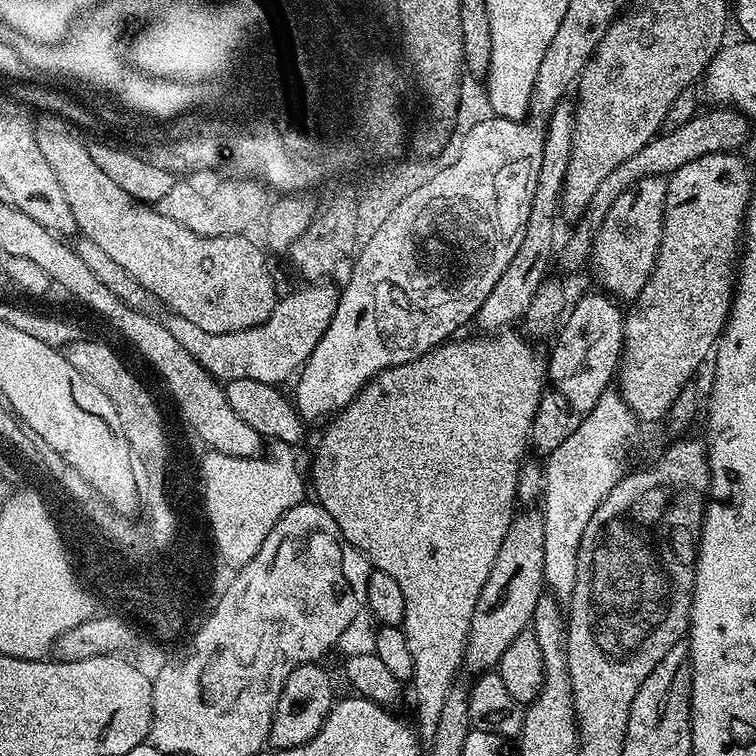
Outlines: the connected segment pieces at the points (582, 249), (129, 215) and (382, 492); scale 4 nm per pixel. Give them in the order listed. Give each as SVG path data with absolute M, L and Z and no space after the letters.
M712 106L709 109L709 112L697 111L696 116L690 118L686 126L678 126L678 130L667 130L663 134L658 134L649 144L642 146L638 154L633 154L632 157L626 158L626 162L614 166L614 170L610 170L610 174L602 178L598 190L594 190L594 195L590 197L586 210L575 221L576 229L573 230L572 236L566 237L565 240L563 237L554 256L555 267L560 267L564 272L576 272L583 264L585 267L589 263L592 257L593 239L610 206L614 206L614 202L618 202L618 197L626 194L626 190L630 190L630 186L634 186L642 178L667 177L682 166L686 166L686 162L694 162L694 158L739 149L738 146L743 142L744 135L750 127L748 117L731 106Z
M44 114L39 117L40 121L35 121L32 133L38 142L38 150L42 150L42 154L46 157L46 162L50 162L50 170L54 170L54 175L58 177L58 183L62 185L62 194L66 194L66 202L70 202L70 214L74 214L74 222L76 223L79 235L83 239L94 242L94 246L106 250L106 254L110 254L110 258L114 258L114 262L118 262L118 266L122 266L126 270L126 274L130 274L130 278L134 278L140 285L148 291L157 301L160 300L175 315L186 318L186 322L194 322L194 326L202 326L202 330L210 330L214 334L226 334L234 330L250 330L254 326L258 326L262 322L266 322L266 318L270 318L270 310L274 310L278 293L276 293L276 284L272 281L272 272L268 269L268 260L264 257L265 249L255 244L252 240L247 240L247 235L223 236L222 238L210 238L202 234L194 234L194 230L186 230L186 226L182 226L178 222L174 222L174 218L166 218L166 214L162 214L155 207L149 206L147 203L134 200L130 194L126 194L126 190L122 190L122 186L118 186L114 182L111 171L105 170L102 166L98 166L98 162L94 162L89 145L83 144L77 133L70 127L69 122L61 116Z
M501 330L501 331L499 331L499 332L497 332L497 333L495 333L495 334L476 334L476 337L474 337L474 338L473 338L473 340L460 340L460 339L461 339L461 338L452 338L452 339L449 339L449 340L448 340L448 341L447 341L447 342L445 342L445 343L443 343L443 344L438 344L438 345L436 345L436 347L435 347L435 348L432 348L432 349L430 349L430 350L429 350L429 351L428 351L428 352L427 352L427 353L426 353L426 354L422 354L422 355L421 355L421 356L420 356L420 357L418 357L418 358L417 358L417 359L416 359L416 360L411 360L411 361L410 361L410 362L406 362L406 363L405 363L405 364L399 364L399 365L398 365L398 366L394 366L394 367L393 367L393 368L388 368L388 369L386 369L386 370L385 370L385 372L380 372L380 373L378 373L378 374L377 374L377 375L376 375L376 377L374 377L374 379L372 379L372 381L371 381L371 382L370 382L370 383L369 383L369 384L368 384L368 385L367 385L367 386L365 386L365 388L361 388L361 389L360 389L360 393L359 393L359 394L358 394L358 395L356 395L356 398L355 398L355 400L352 400L352 401L350 401L350 402L349 402L349 404L347 404L347 406L345 406L345 407L344 407L344 408L341 408L341 409L340 409L340 411L339 411L339 412L337 412L337 413L335 413L335 415L333 415L333 416L332 416L332 417L331 417L331 420L330 420L330 423L332 423L332 425L330 425L330 426L329 426L329 428L328 428L328 429L326 429L326 430L325 430L325 432L324 432L324 437L322 437L322 438L321 438L321 440L320 440L320 445L318 445L318 446L317 446L317 448L316 448L316 457L314 457L314 458L313 458L313 460L312 460L312 480L311 480L311 476L310 476L310 488L311 488L311 491L312 491L312 488L313 488L313 490L314 490L314 491L316 491L316 496L315 496L315 499L316 499L316 500L317 500L317 501L318 501L318 503L319 503L319 504L320 504L320 505L321 505L321 506L322 506L322 507L323 507L323 508L324 508L324 509L325 509L325 510L326 510L326 514L330 514L330 518L334 518L334 522L338 522L338 530L342 530L342 534L343 534L343 535L344 535L344 536L345 536L345 537L346 537L346 539L348 539L348 541L350 541L350 543L352 543L352 545L354 545L354 547L356 547L356 548L357 548L357 550L358 550L358 551L360 551L360 552L363 552L363 553L364 553L364 555L365 555L365 556L367 556L367 557L368 557L368 563L369 563L369 565L371 565L371 567L372 567L372 568L373 568L373 569L375 569L375 571L378 571L378 572L385 572L385 573L386 573L386 574L390 574L390 578L394 578L394 582L398 582L398 587L400 587L400 588L401 588L401 590L402 590L402 598L406 598L406 614L405 614L405 615L404 615L404 622L403 622L403 625L402 625L402 627L403 627L403 630L404 630L404 633L405 633L405 634L406 634L406 642L407 642L407 644L409 644L409 645L410 645L410 655L412 655L412 657L413 657L413 658L414 658L414 670L415 670L415 671L416 671L416 672L415 672L415 674L414 674L414 675L412 675L412 678L411 678L411 681L410 681L410 687L412 687L412 692L413 692L413 694L414 694L414 695L416 695L416 704L417 704L417 708L416 708L416 720L417 720L417 721L416 721L416 720L415 720L415 723L416 723L416 724L417 724L417 725L418 725L418 736L419 736L419 739L420 739L420 740L421 740L421 741L424 741L424 742L430 742L430 741L431 741L431 740L432 740L432 739L433 739L433 738L434 738L434 730L435 730L435 729L436 729L436 727L437 727L437 726L438 726L438 717L440 717L440 716L441 716L441 714L442 714L442 706L443 706L443 704L445 704L445 703L446 703L446 698L450 698L450 690L451 690L451 689L452 689L452 688L455 688L455 687L457 687L457 684L458 684L458 680L456 680L456 671L458 671L458 670L459 670L459 668L462 668L462 663L463 663L463 661L464 661L464 651L465 651L465 650L466 650L466 646L467 646L467 645L468 645L468 631L469 631L469 630L470 630L470 622L471 622L471 621L472 621L472 619L473 619L473 618L474 618L474 606L478 606L478 594L482 594L482 586L486 586L486 578L490 578L490 569L492 569L492 568L493 568L493 567L494 567L494 558L498 558L498 550L499 550L499 548L501 548L501 547L502 547L502 538L506 538L506 530L510 530L510 526L511 526L511 525L512 525L512 518L513 518L513 515L514 515L514 513L515 513L515 512L516 512L516 511L517 511L517 508L518 508L518 501L517 501L517 498L516 498L516 487L517 487L517 486L518 486L518 474L519 474L519 473L520 473L520 466L521 466L521 464L523 464L523 463L524 463L524 461L525 461L525 459L526 459L526 453L524 453L524 451L526 451L526 450L527 450L527 451L529 451L529 448L530 448L530 441L531 441L531 439L532 439L532 423L533 423L533 422L534 422L534 414L535 414L535 413L536 413L536 411L537 411L537 410L538 410L538 402L539 402L539 401L540 401L540 397L541 397L541 396L543 396L543 395L544 395L544 390L545 390L545 387L546 387L546 360L545 360L545 357L544 357L544 356L543 356L543 355L541 355L541 356L539 356L539 354L538 354L538 353L536 353L536 348L535 348L535 346L534 346L534 345L532 345L532 344L527 344L527 342L528 342L528 343L532 343L532 342L529 342L529 341L528 341L528 340L527 340L527 339L525 339L525 337L524 337L524 336L523 336L523 335L521 335L521 336L522 336L522 337L520 337L520 336L519 336L519 334L518 334L518 333L516 333L516 330Z

